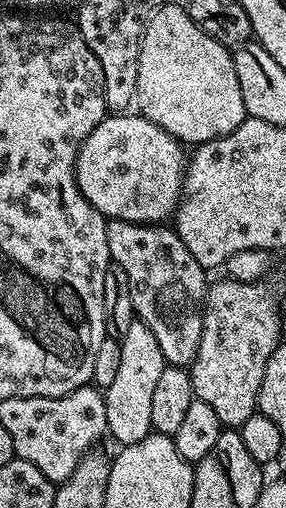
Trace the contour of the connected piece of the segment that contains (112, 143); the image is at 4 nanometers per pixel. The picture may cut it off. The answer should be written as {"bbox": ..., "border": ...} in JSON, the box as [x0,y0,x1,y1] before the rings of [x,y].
{"bbox":[77,114,187,225],"border":[[[133,114],[106,115],[82,142],[77,152],[77,185],[83,198],[109,220],[160,225],[177,211],[187,152],[146,116],[129,115]]]}

